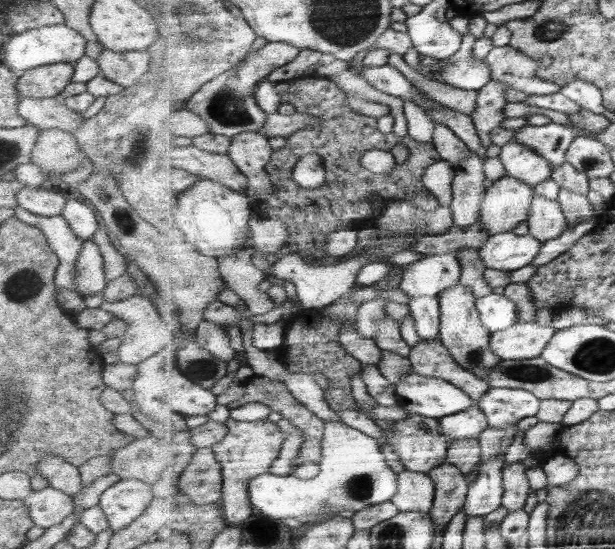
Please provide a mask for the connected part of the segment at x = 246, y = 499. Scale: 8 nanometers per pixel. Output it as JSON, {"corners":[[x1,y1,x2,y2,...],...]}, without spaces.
{"corners":[[233,417,227,421,228,435,211,448,223,465,225,484,223,487,223,509,230,525,238,525,253,515,254,505,250,497,250,484,258,476,270,473,277,463,287,440,287,433,278,423,266,418,260,421,238,421]]}

